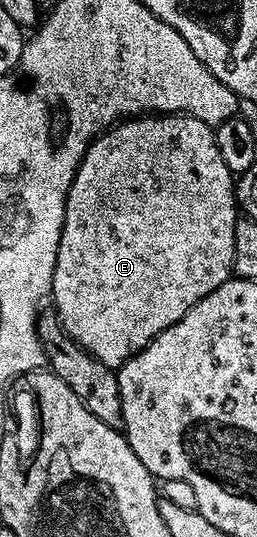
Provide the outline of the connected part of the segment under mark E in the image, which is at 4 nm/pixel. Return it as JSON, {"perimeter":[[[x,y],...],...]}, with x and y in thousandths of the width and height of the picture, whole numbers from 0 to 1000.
{"perimeter":[[[607,214],[584,218],[514,218],[490,225],[467,227],[459,233],[412,242],[381,259],[370,259],[346,270],[346,277],[331,285],[331,292],[315,300],[315,307],[300,315],[300,322],[284,330],[284,345],[261,361],[261,380],[253,382],[253,412],[237,426],[237,456],[222,464],[222,493],[206,508],[206,523],[198,525],[195,555],[214,557],[210,585],[230,588],[245,616],[268,620],[268,628],[284,628],[284,635],[300,635],[300,642],[315,642],[370,669],[389,669],[416,683],[467,685],[479,678],[498,676],[506,669],[537,661],[560,646],[576,646],[611,626],[642,613],[669,609],[689,598],[704,598],[704,590],[720,590],[720,583],[735,583],[735,575],[751,575],[751,568],[767,568],[767,561],[782,561],[813,546],[829,546],[829,538],[844,538],[879,520],[903,518],[914,488],[907,486],[907,441],[914,439],[914,412],[922,406],[922,387],[914,382],[914,333],[907,320],[883,313],[875,300],[860,292],[860,285],[844,277],[844,263],[829,238],[798,225],[767,225],[767,218],[735,218],[732,214]]]}

